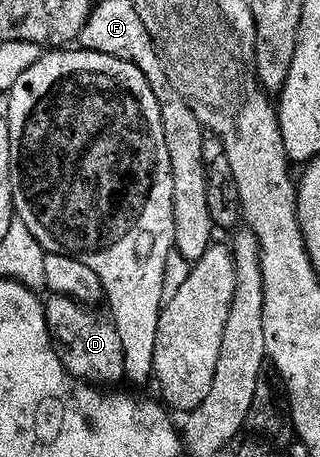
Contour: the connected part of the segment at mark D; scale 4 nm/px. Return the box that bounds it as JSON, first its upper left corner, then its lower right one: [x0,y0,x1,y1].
[44,294,125,386]

